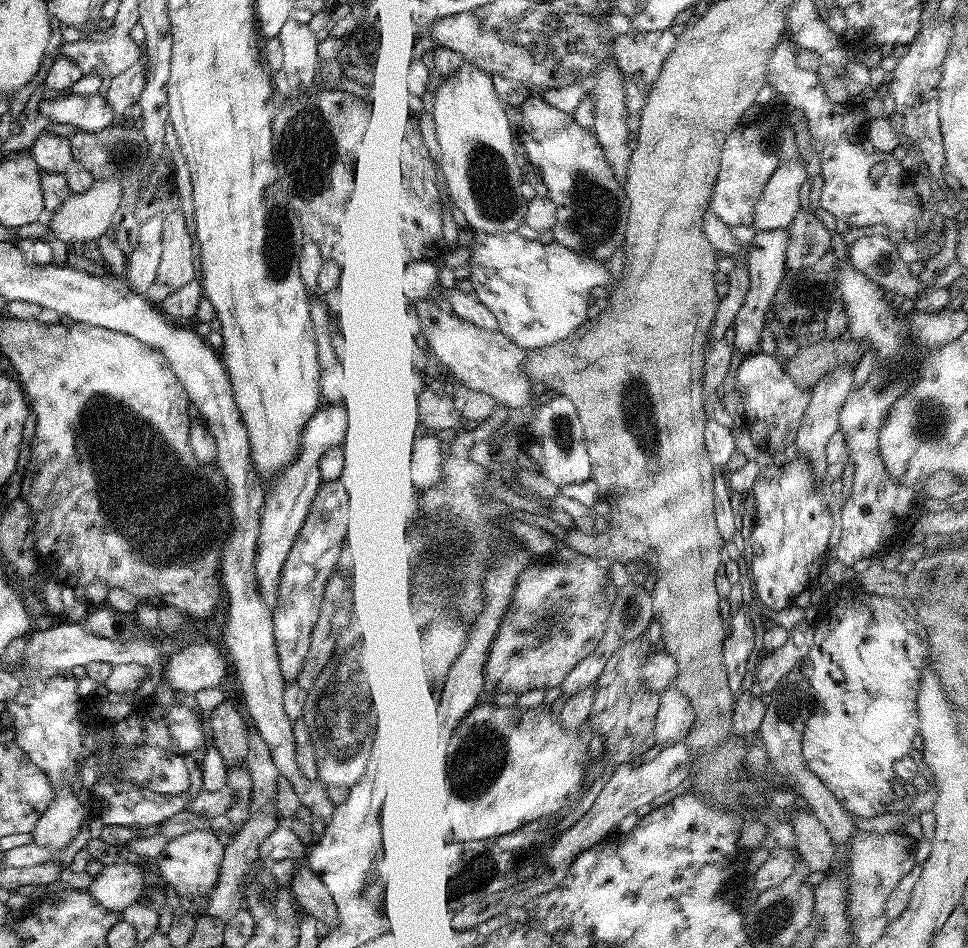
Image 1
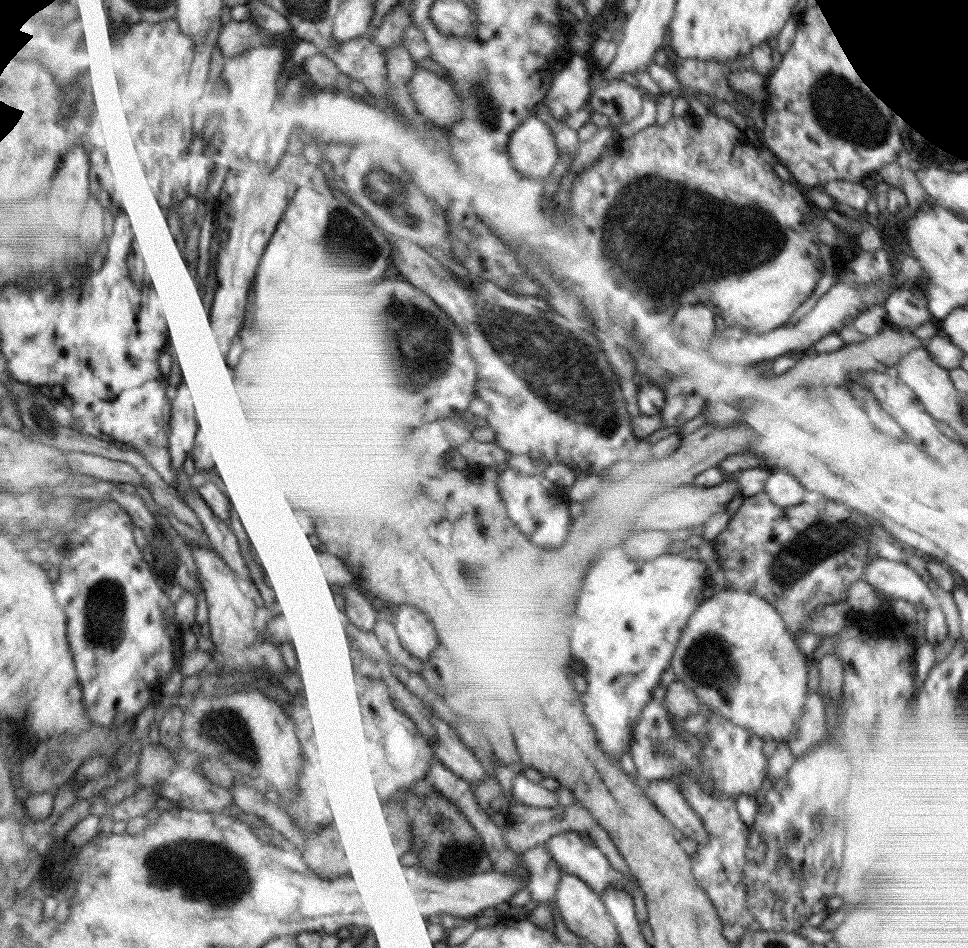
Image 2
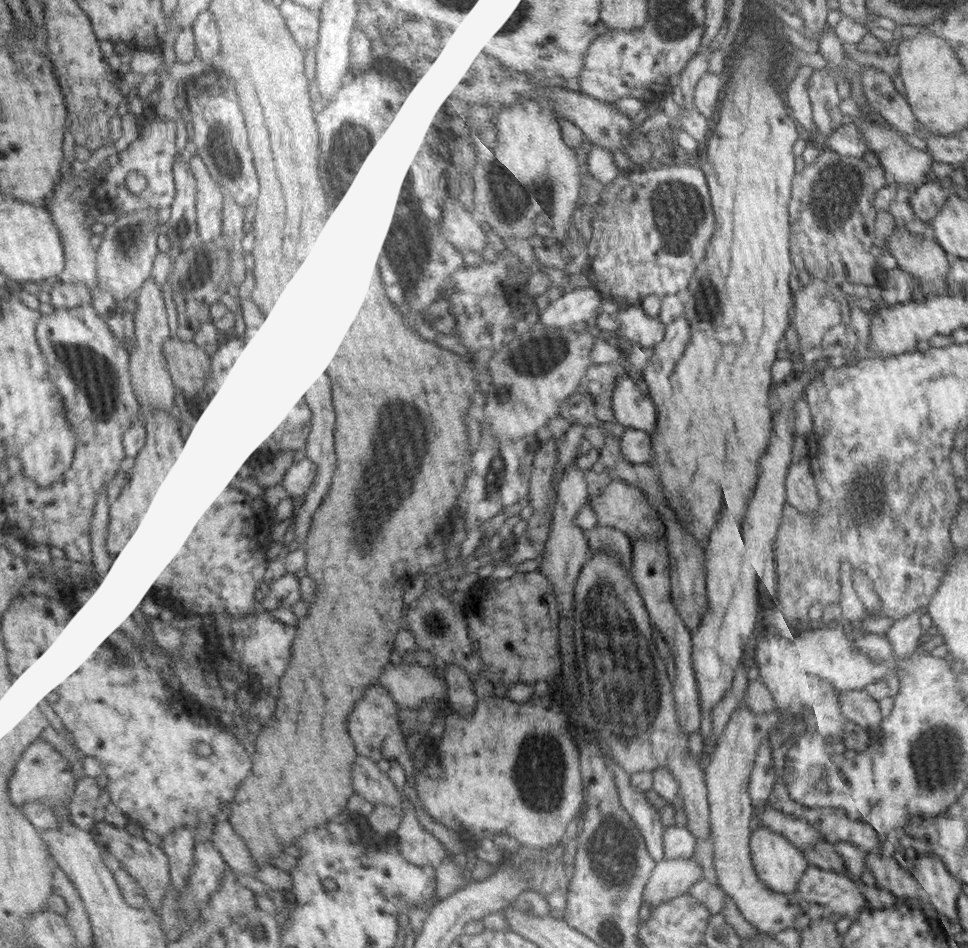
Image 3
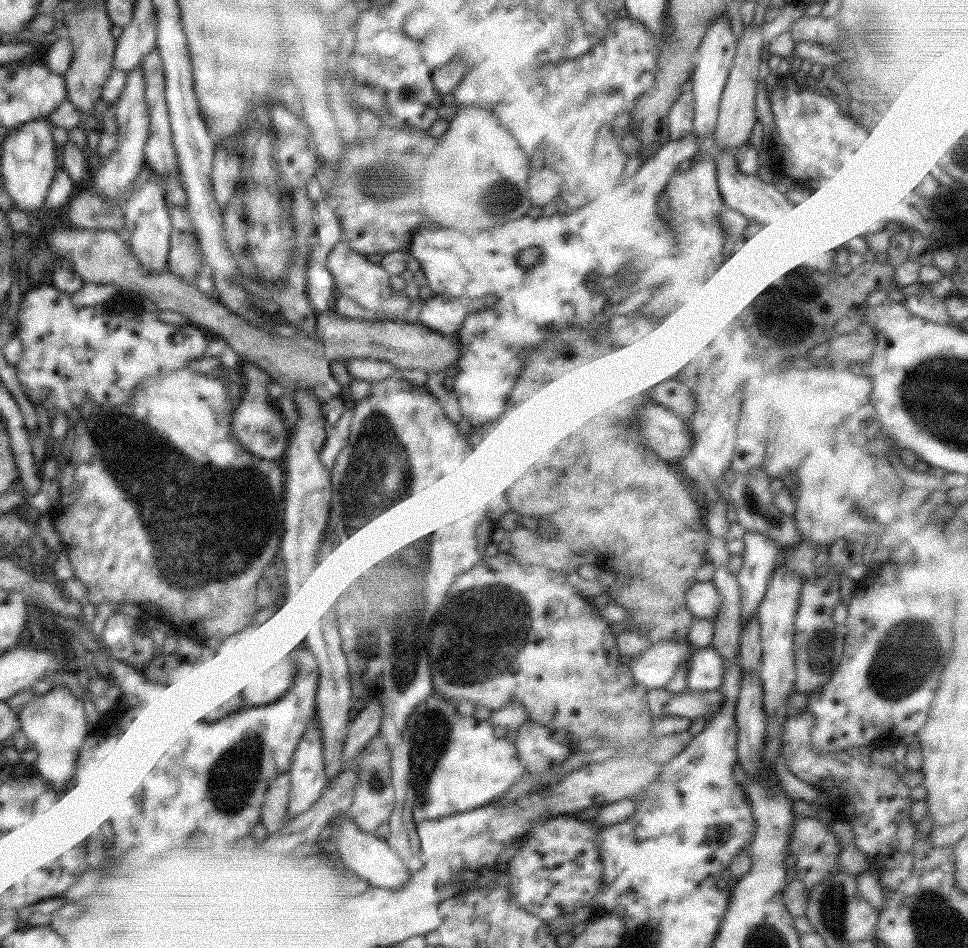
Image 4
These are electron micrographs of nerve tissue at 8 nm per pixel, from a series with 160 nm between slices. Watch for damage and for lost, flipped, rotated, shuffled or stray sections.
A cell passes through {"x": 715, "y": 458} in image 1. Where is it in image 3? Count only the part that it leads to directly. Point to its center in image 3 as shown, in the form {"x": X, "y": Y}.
{"x": 298, "y": 477}

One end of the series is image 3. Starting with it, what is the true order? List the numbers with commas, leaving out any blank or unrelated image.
3, 1, 2, 4

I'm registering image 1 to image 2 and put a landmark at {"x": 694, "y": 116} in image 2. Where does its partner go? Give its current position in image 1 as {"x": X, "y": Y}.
{"x": 50, "y": 567}

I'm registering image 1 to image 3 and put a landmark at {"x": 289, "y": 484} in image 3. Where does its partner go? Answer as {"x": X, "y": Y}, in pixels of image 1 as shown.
{"x": 734, "y": 457}

